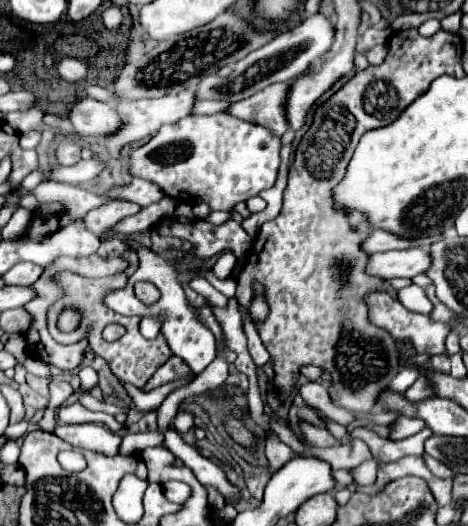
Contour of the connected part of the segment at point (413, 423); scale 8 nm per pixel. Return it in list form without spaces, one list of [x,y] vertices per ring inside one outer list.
[[[399,417],[393,424],[390,424],[389,438],[391,440],[402,440],[414,435],[425,427],[425,423],[420,418]]]

